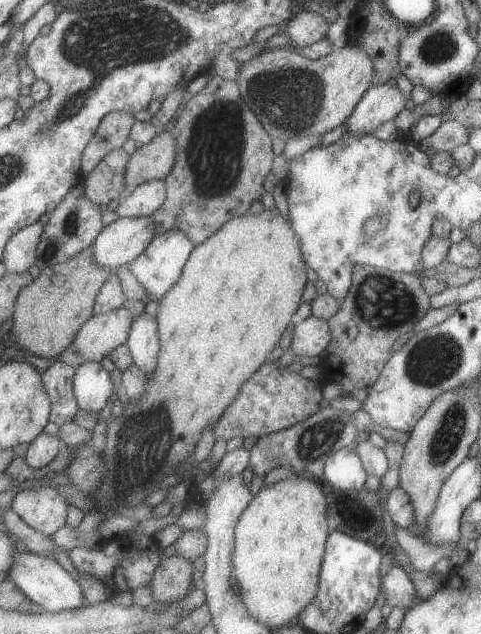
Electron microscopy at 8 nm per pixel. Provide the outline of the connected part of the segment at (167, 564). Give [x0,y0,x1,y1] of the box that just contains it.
[152,554,194,602]

